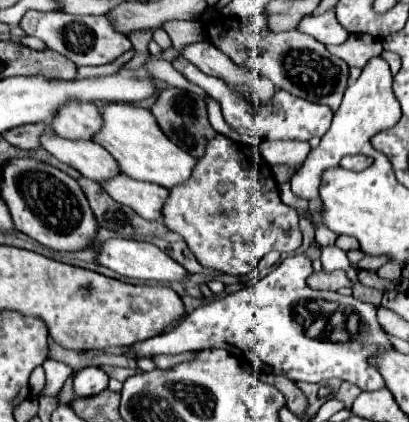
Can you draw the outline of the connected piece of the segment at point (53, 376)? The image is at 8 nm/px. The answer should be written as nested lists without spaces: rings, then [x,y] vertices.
[[[46,360],[44,364],[46,383],[41,396],[59,397],[60,388],[64,386],[66,378],[72,374],[72,368],[58,360]]]

